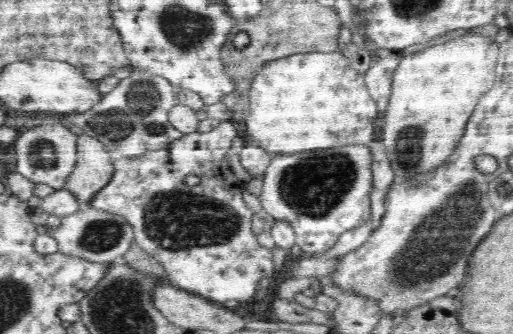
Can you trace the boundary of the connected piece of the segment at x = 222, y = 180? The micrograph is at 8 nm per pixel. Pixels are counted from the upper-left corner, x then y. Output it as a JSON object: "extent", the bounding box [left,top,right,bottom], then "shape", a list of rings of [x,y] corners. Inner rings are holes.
{"extent":[88,120,276,304],"shape":[[[221,120],[215,129],[182,134],[181,139],[172,141],[163,149],[147,151],[137,157],[117,157],[113,160],[111,181],[88,203],[93,209],[121,216],[132,225],[135,243],[162,265],[167,283],[220,304],[229,299],[252,301],[261,277],[272,277],[276,269],[271,249],[261,246],[251,230],[254,213],[243,202],[243,184],[225,159],[227,151],[233,149],[235,137],[237,129],[231,120]],[[187,175],[200,177],[200,184],[187,187],[183,183]]]}

